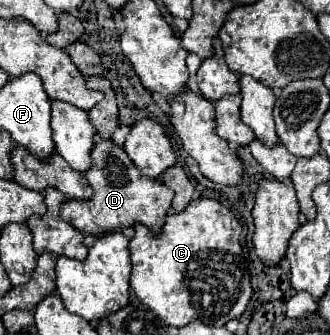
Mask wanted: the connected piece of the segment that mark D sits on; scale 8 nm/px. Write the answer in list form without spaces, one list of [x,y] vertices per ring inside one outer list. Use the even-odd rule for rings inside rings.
[[[98,134],[90,158],[92,166],[84,172],[84,178],[90,182],[94,196],[88,200],[66,200],[60,208],[62,220],[92,236],[120,230],[120,226],[132,226],[136,222],[146,224],[152,232],[160,232],[172,202],[170,188],[166,188],[166,184],[162,184],[160,180],[148,178],[138,172],[134,162],[124,152],[124,146],[118,146],[114,140],[104,140]]]

